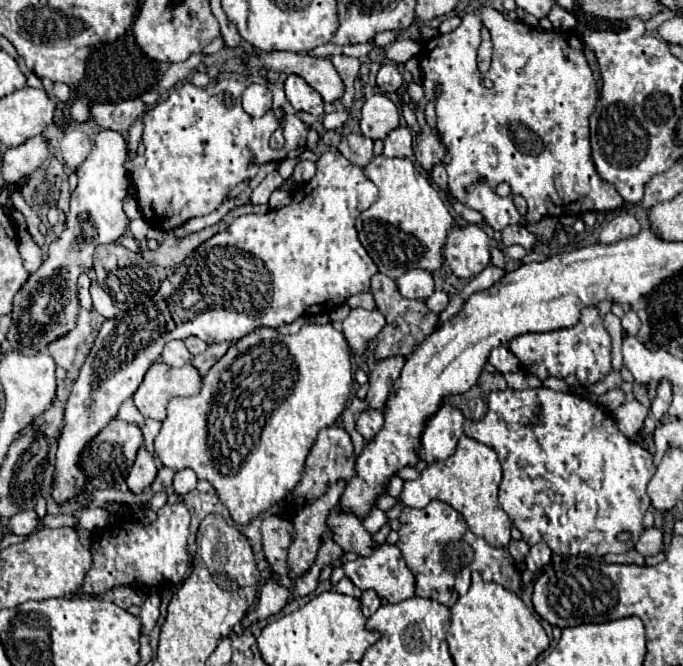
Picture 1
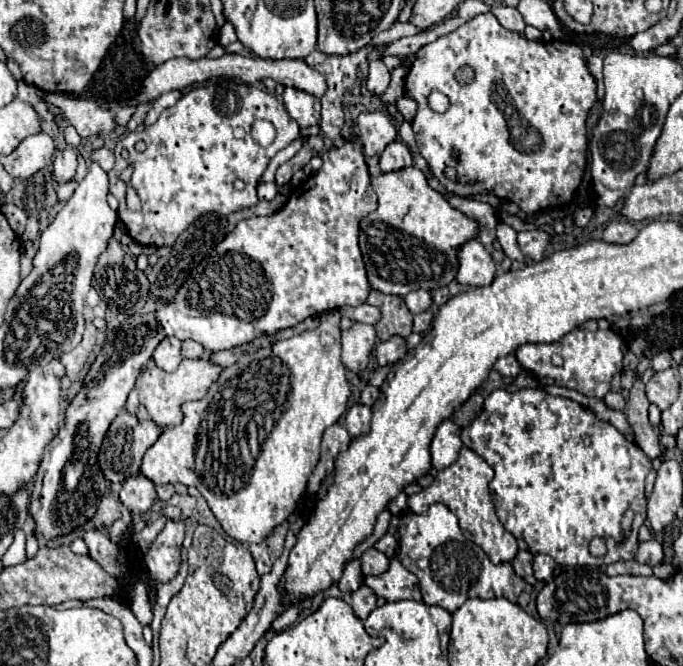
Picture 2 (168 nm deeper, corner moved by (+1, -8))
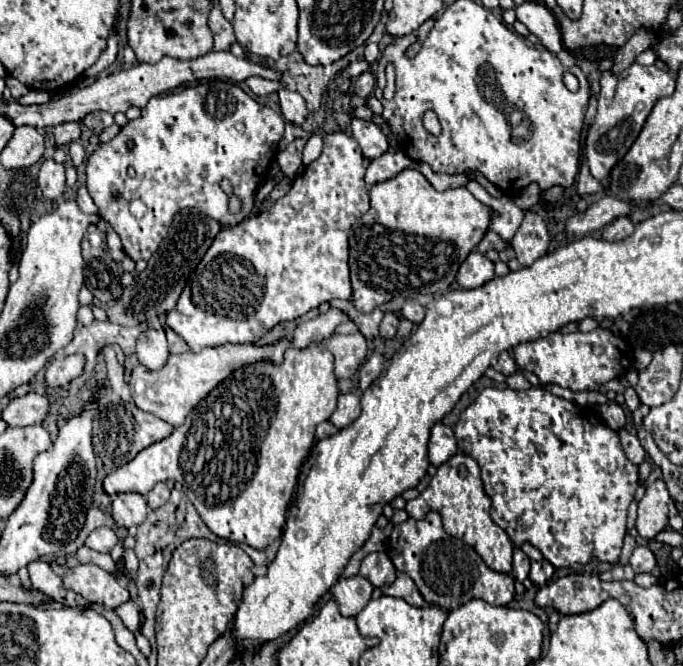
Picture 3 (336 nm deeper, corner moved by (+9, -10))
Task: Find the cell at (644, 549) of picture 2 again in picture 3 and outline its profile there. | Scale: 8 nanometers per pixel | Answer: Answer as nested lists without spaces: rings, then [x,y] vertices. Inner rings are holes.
[[[638,545],[630,557],[630,567],[634,573],[652,573],[656,567],[656,557],[646,545]]]

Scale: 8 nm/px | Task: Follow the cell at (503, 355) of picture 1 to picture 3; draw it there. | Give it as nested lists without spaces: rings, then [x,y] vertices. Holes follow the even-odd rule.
[[[502,351],[500,357],[496,359],[496,369],[502,373],[502,375],[512,375],[516,371],[516,361],[514,357],[508,353],[508,351]]]

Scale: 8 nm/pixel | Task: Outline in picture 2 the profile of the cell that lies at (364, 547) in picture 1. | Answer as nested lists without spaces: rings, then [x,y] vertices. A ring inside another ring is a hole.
[[[368,549],[358,557],[358,561],[360,561],[364,575],[380,575],[388,569],[390,559],[384,553],[380,553],[378,549]]]

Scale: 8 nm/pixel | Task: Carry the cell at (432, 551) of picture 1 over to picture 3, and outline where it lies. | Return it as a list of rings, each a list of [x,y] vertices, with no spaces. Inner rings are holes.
[[[434,511],[428,513],[426,519],[422,519],[422,521],[408,519],[408,521],[400,523],[400,525],[396,525],[392,535],[390,535],[390,543],[388,543],[388,557],[392,559],[392,563],[394,563],[394,567],[398,571],[408,573],[412,577],[412,581],[416,583],[416,587],[420,589],[422,597],[428,603],[438,605],[446,613],[456,609],[456,607],[460,607],[460,603],[468,603],[472,599],[482,599],[482,601],[486,601],[490,605],[508,605],[514,599],[514,577],[488,569],[486,563],[480,559],[480,555],[470,545],[466,545],[462,539],[450,537],[442,529],[442,519]]]

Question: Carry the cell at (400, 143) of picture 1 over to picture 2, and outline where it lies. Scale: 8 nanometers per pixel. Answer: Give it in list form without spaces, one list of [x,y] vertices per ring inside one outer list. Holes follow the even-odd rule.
[[[402,141],[390,143],[380,155],[380,169],[384,173],[398,171],[398,169],[404,169],[404,167],[410,167],[410,165],[412,165],[412,153],[410,153],[408,145],[402,143]]]

